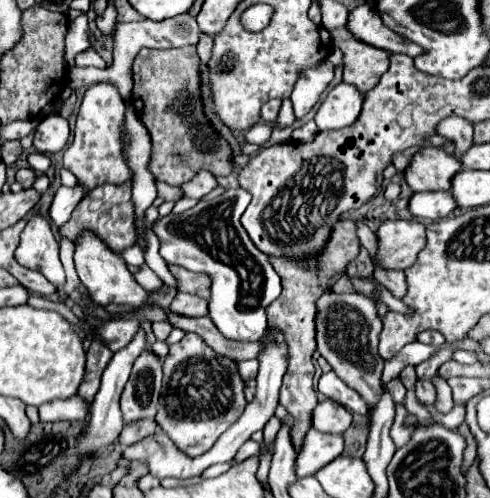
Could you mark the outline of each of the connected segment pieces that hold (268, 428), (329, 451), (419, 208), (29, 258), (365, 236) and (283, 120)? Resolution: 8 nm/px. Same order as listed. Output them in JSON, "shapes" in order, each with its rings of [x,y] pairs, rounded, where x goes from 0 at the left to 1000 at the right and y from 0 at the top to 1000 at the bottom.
{"shapes":[[[[557,835],[557,839],[541,851],[541,859],[537,859],[537,867],[541,867],[541,884],[537,884],[537,892],[553,892],[553,888],[561,884],[561,876],[565,876],[569,859],[573,859],[573,843],[569,843],[565,835]]],[[[635,859],[606,916],[606,956],[610,960],[639,956],[659,936],[696,916],[696,908],[700,908],[700,880],[692,871],[655,871]]],[[[847,386],[835,406],[839,430],[871,442],[900,442],[933,418],[937,410],[920,386]]],[[[76,422],[55,430],[55,454],[43,466],[43,490],[31,502],[31,522],[63,542],[88,546],[112,574],[133,570],[133,542],[120,522],[120,486],[104,462],[104,450]]],[[[733,450],[733,478],[737,478],[737,490],[753,502],[757,518],[765,518],[769,502],[773,502],[773,478],[769,478],[769,470],[753,454]]],[[[578,201],[578,213],[573,213],[573,229],[569,229],[565,249],[573,249],[573,253],[582,257],[582,253],[590,253],[598,241],[602,241],[602,229],[598,229],[594,201]]]]}

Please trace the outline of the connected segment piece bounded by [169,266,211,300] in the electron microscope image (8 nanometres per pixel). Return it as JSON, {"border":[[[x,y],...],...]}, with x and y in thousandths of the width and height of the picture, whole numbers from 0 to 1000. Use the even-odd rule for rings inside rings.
{"border":[[[345,534],[345,546],[357,554],[365,586],[402,590],[402,594],[427,602],[427,570],[431,566],[422,562],[422,554],[398,550],[398,546],[382,546],[378,538],[365,538],[365,534]]]}

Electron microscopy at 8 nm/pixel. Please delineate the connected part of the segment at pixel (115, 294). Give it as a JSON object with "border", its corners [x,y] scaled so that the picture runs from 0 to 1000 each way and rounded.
{"border":[[[169,462],[153,482],[153,538],[161,562],[178,574],[194,610],[276,610],[288,614],[300,602],[300,586],[276,566],[255,522],[231,506],[194,466]]]}

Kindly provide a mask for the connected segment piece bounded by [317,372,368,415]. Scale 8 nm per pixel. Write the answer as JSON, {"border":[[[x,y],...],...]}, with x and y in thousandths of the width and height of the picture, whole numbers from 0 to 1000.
{"border":[[[667,747],[651,759],[651,771],[647,771],[651,787],[659,787],[671,803],[684,803],[692,807],[696,815],[704,815],[708,823],[716,823],[720,829],[747,831],[751,817],[720,779],[712,779],[684,747]]]}

